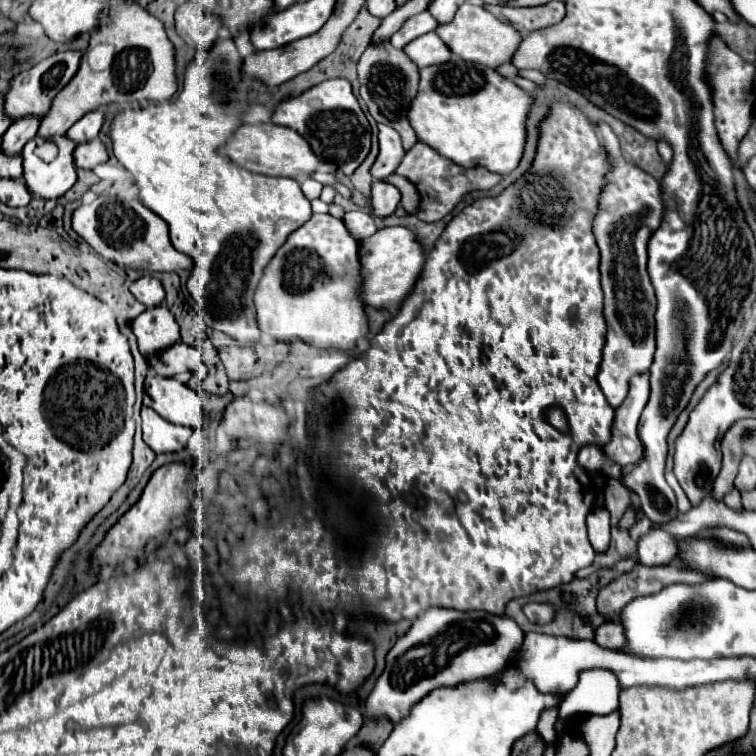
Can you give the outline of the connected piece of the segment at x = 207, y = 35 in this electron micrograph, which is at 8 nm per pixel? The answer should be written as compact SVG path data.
M194 3L182 5L180 13L176 13L178 35L188 35L194 41L196 51L204 55L206 51L210 51L210 47L214 47L220 27L220 19L212 15L202 15Z

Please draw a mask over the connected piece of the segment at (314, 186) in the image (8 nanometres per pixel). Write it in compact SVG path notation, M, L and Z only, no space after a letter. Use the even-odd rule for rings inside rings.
M308 177L308 179L304 179L304 181L302 181L302 185L300 185L300 187L302 187L302 193L306 195L306 199L310 199L310 201L312 201L312 199L318 199L318 197L320 197L322 183L318 183L318 181L314 181L314 179L310 179L310 177Z

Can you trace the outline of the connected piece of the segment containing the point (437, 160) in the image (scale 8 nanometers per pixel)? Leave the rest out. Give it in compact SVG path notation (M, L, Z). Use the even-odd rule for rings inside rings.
M416 143L414 149L410 149L398 169L398 175L406 177L408 181L412 181L420 193L420 207L418 207L418 219L426 221L426 223L434 223L440 221L442 217L446 217L454 205L462 199L462 195L466 195L468 191L476 191L476 189L490 189L494 187L502 177L496 173L490 173L482 167L474 167L474 169L464 169L456 163L452 163L450 159L444 159L442 155L438 155L434 149L430 149L424 143Z

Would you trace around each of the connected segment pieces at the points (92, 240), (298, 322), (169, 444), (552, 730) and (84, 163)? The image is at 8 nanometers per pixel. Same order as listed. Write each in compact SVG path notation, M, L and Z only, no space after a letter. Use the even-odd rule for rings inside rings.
M100 195L88 205L80 205L72 213L72 229L104 259L122 269L148 269L148 271L192 271L192 259L178 253L168 237L166 223L144 207L138 199L124 201L110 195Z
M312 215L300 229L296 229L272 261L264 267L262 279L258 281L254 305L258 329L278 341L302 339L316 347L334 347L334 349L354 349L358 337L368 335L368 321L364 305L358 299L360 291L360 261L358 261L358 243L346 231L340 219L330 215Z
M142 407L142 431L144 441L154 453L174 453L188 445L192 435L190 427L174 425L162 419L154 409Z
M558 707L544 709L544 711L542 711L542 715L540 715L540 721L538 721L536 731L544 737L544 741L546 741L546 743L552 743L552 745L556 745L556 743L558 743L556 723L558 723Z
M98 137L92 139L90 143L76 145L76 151L74 151L76 167L92 169L94 165L104 163L104 161L108 161L108 151L106 151L106 145Z

